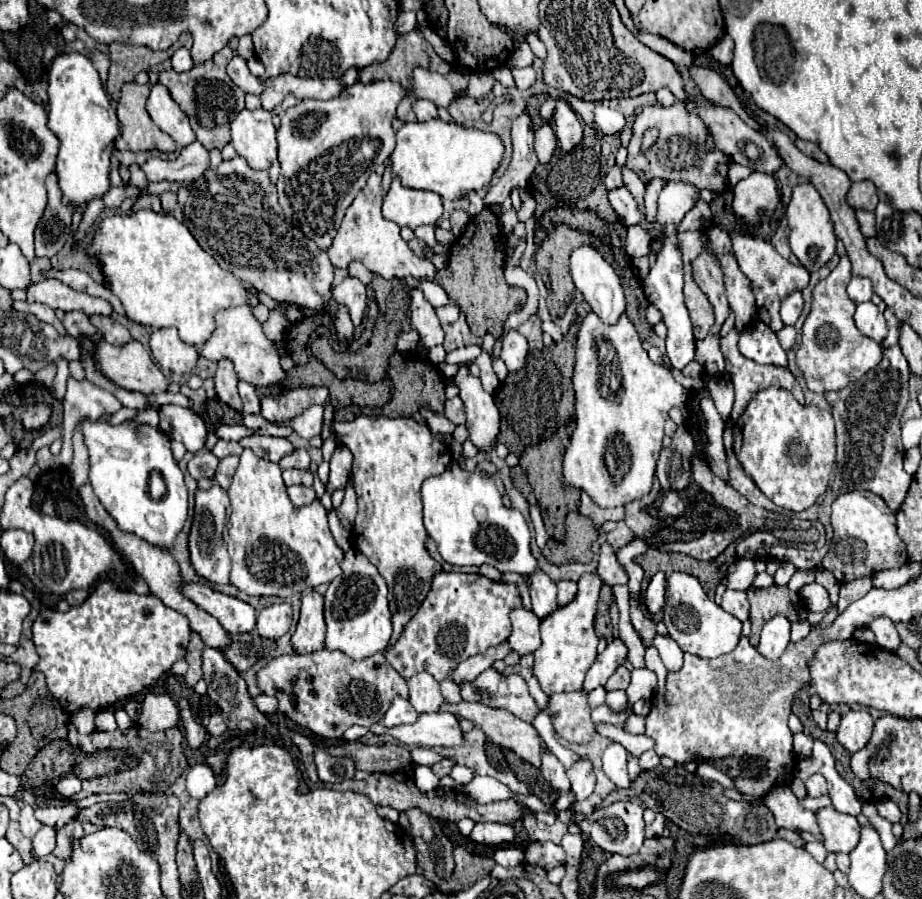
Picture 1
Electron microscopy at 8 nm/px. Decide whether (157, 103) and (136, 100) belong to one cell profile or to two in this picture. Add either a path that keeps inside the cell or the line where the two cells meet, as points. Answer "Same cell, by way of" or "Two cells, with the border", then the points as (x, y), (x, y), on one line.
Two cells, with the border (150, 85), (151, 91), (146, 103), (146, 109), (152, 121), (174, 139), (175, 151), (172, 156)

